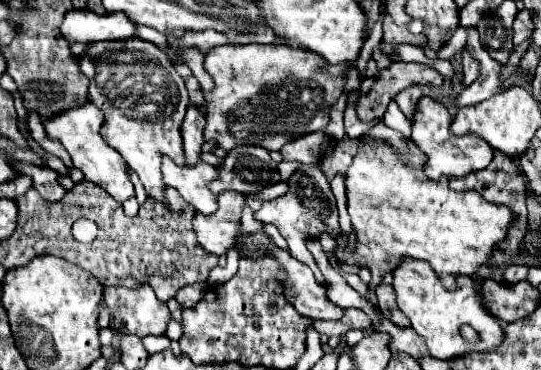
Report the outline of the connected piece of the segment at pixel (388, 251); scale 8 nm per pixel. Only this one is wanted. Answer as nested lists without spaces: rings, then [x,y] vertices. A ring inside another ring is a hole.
[[[362,136],[360,142],[362,146],[346,172],[346,206],[356,232],[356,244],[354,250],[348,248],[348,244],[344,248],[336,246],[334,256],[340,262],[370,268],[374,280],[392,272],[402,256],[428,262],[446,288],[454,288],[454,278],[458,274],[474,276],[476,270],[488,262],[492,246],[506,236],[514,218],[512,210],[486,202],[476,192],[452,192],[448,188],[448,178],[440,178],[438,182],[426,180],[418,186],[402,186],[402,178],[396,178],[396,168],[390,166],[390,146],[370,136]]]

